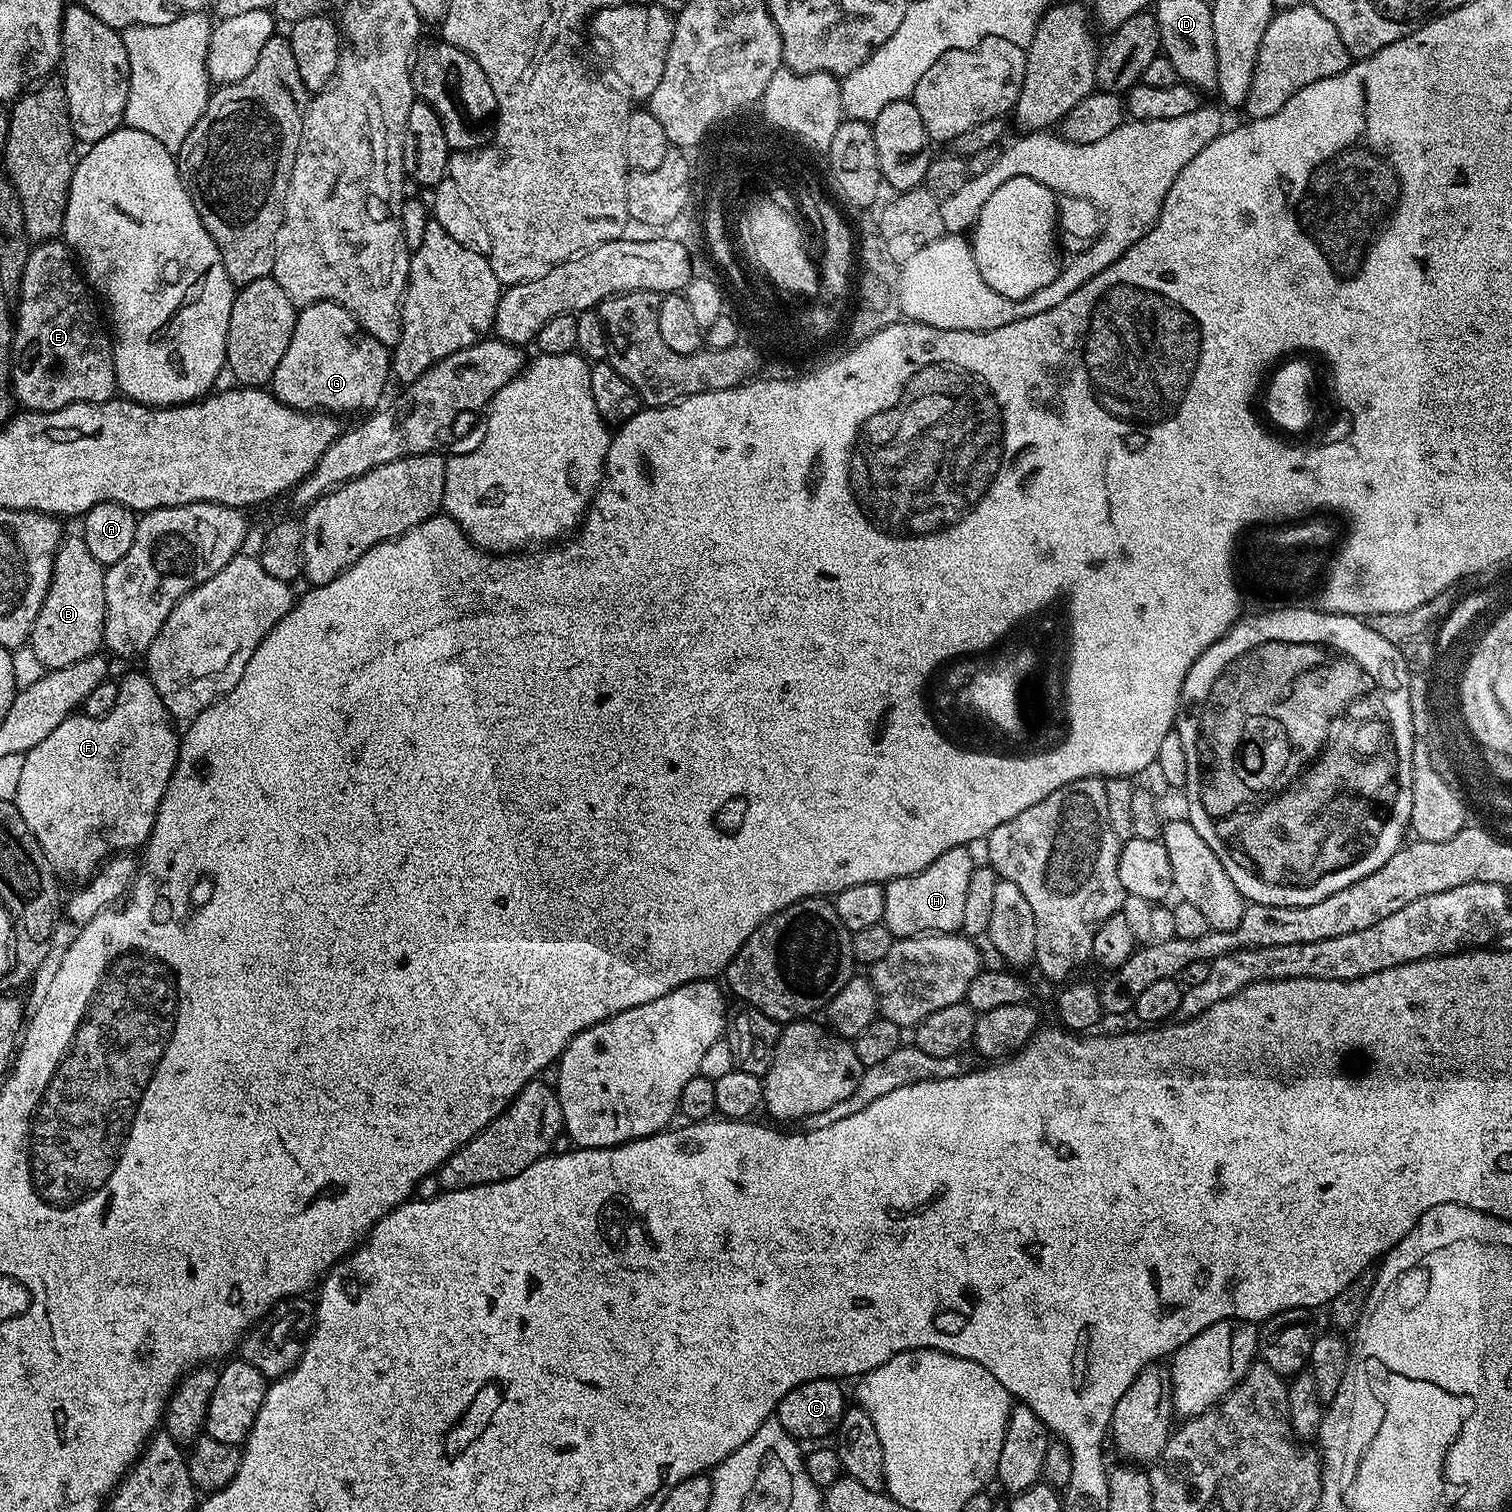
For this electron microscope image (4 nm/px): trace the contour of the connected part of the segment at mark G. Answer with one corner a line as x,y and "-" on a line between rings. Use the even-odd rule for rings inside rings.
323,300
303,305
297,311
290,346
286,346
286,354
282,354
278,370
274,370
270,391
282,404
291,408
323,410
328,414
367,413
381,403
379,400
384,396
384,387
388,380
390,381
390,352
386,345
371,336
341,304
335,304
333,300

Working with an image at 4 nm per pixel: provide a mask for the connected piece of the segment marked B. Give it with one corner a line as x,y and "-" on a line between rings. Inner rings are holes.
65,535
61,539
54,557
52,581
42,602
42,610
34,622
30,641
34,654
38,654
38,662
42,662
45,669
70,667
101,651
106,614
105,571
105,565
90,554
83,535

